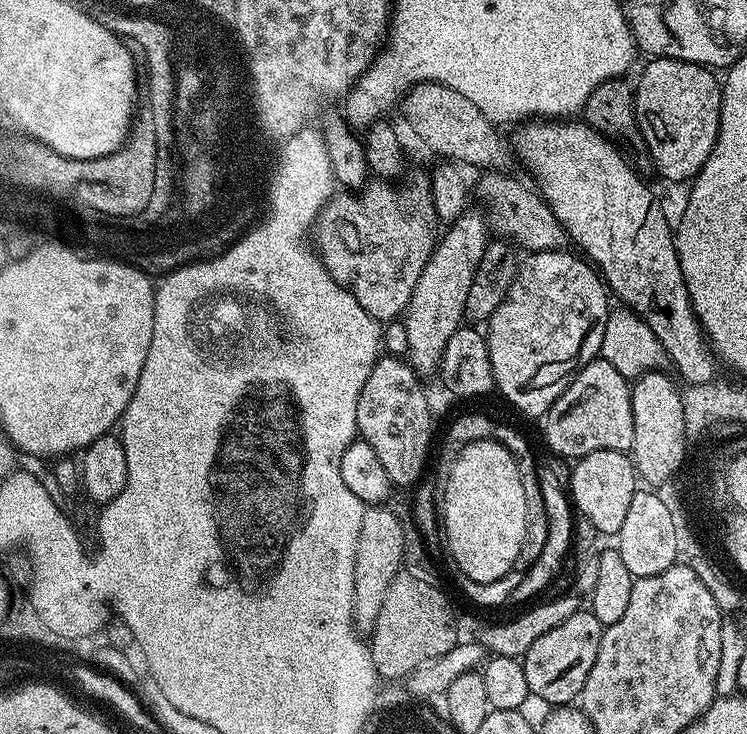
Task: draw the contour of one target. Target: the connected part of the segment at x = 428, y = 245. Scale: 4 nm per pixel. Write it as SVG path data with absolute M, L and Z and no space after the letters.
M416 176L413 180L406 181L400 189L396 189L396 186L392 182L369 182L359 189L358 194L333 195L319 209L314 220L314 248L326 270L334 282L358 298L366 314L381 322L395 321L408 311L414 286L418 286L418 274L422 274L438 239L438 221L429 177Z

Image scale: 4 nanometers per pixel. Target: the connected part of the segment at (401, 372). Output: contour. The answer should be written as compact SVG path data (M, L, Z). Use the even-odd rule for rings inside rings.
M384 354L370 370L370 378L366 378L366 386L362 386L362 394L358 398L356 431L359 439L374 446L382 467L396 486L415 485L425 475L424 463L428 460L428 447L432 444L432 408L428 405L428 396L419 379L421 377L407 359Z

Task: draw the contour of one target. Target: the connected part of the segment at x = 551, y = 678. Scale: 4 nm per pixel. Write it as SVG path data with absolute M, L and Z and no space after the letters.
M581 610L570 614L570 618L554 626L554 630L542 634L522 657L529 693L544 699L549 706L571 705L579 697L582 686L586 686L594 658L598 658L598 646L602 646L605 627L592 611Z

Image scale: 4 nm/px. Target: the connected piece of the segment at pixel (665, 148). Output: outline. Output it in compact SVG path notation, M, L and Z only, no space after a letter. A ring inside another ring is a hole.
M665 56L647 61L640 81L635 81L636 121L648 147L651 163L668 180L691 181L702 170L720 125L721 81L713 69Z

